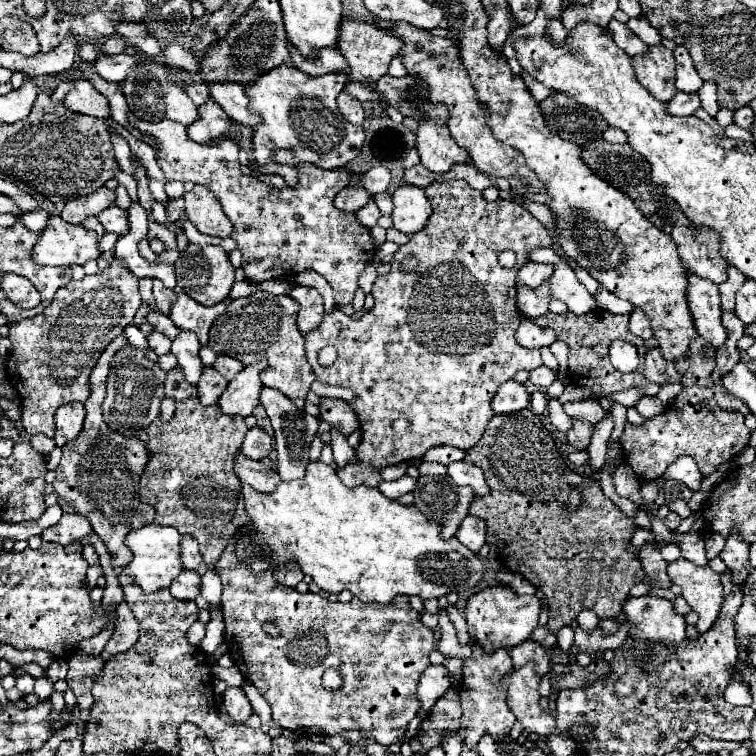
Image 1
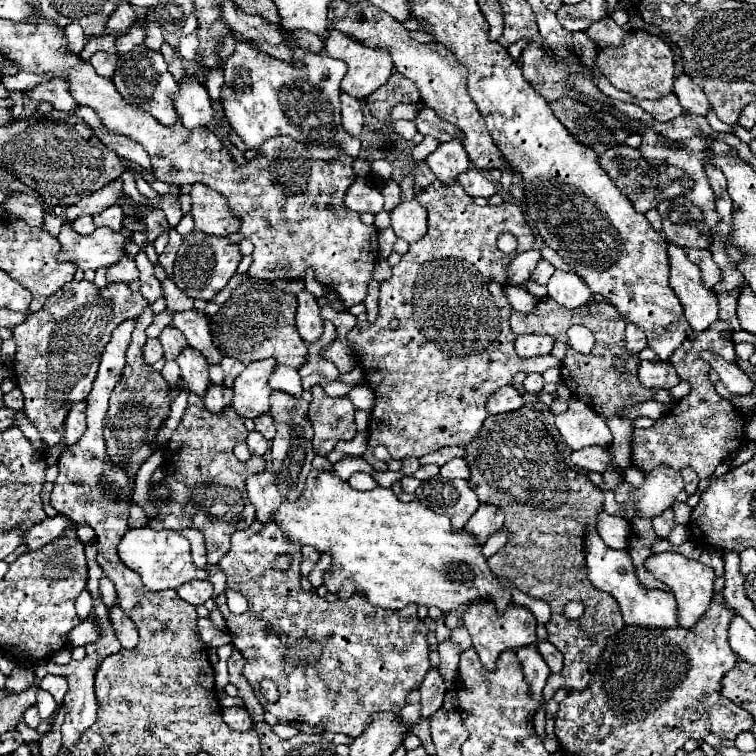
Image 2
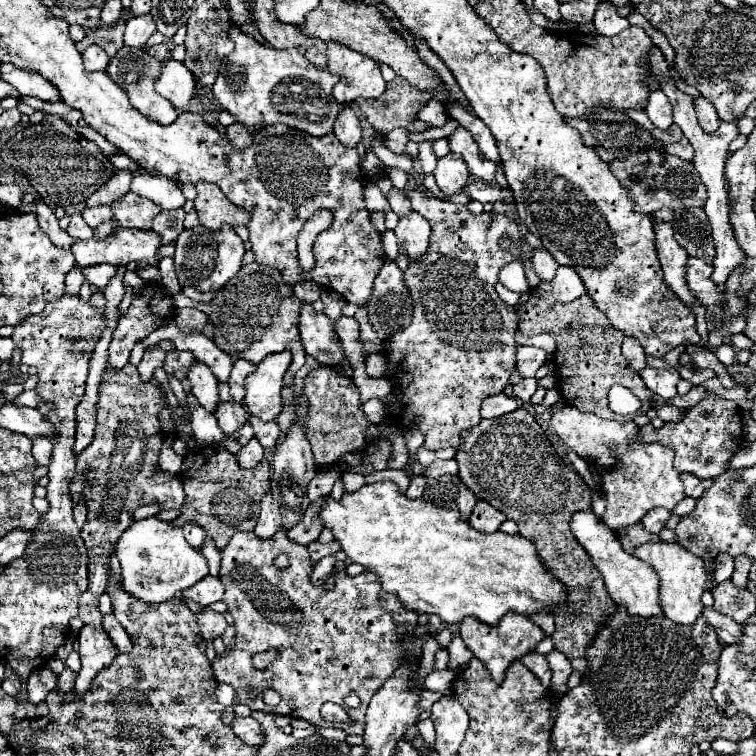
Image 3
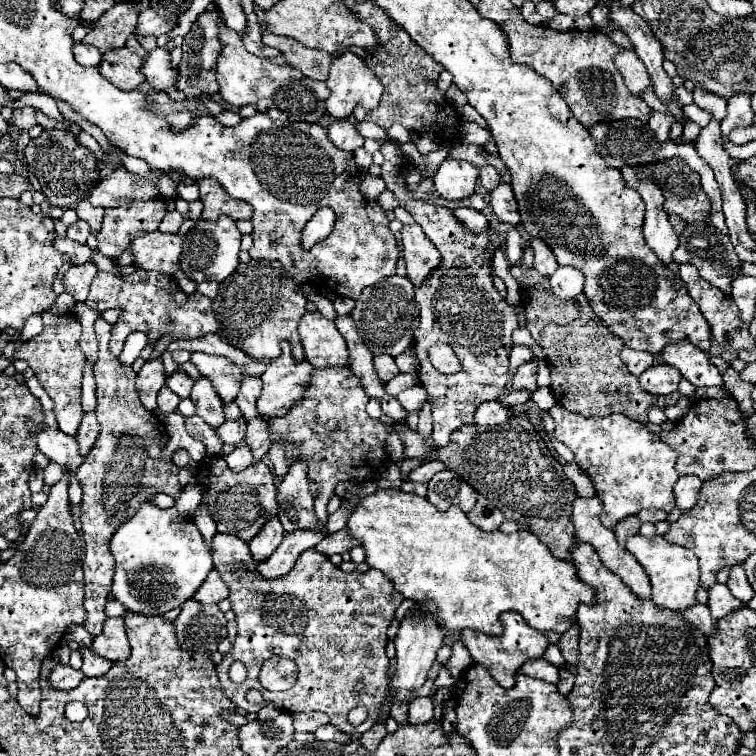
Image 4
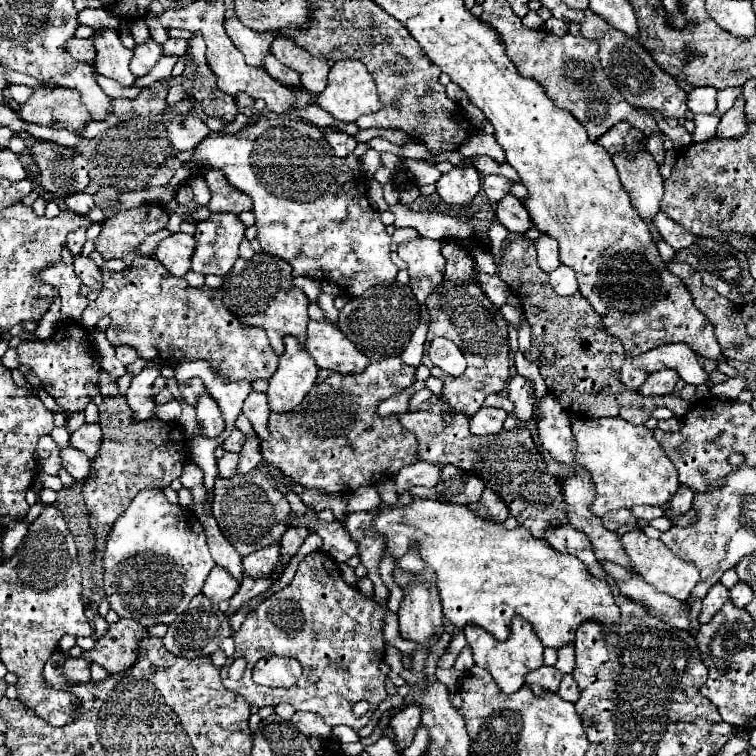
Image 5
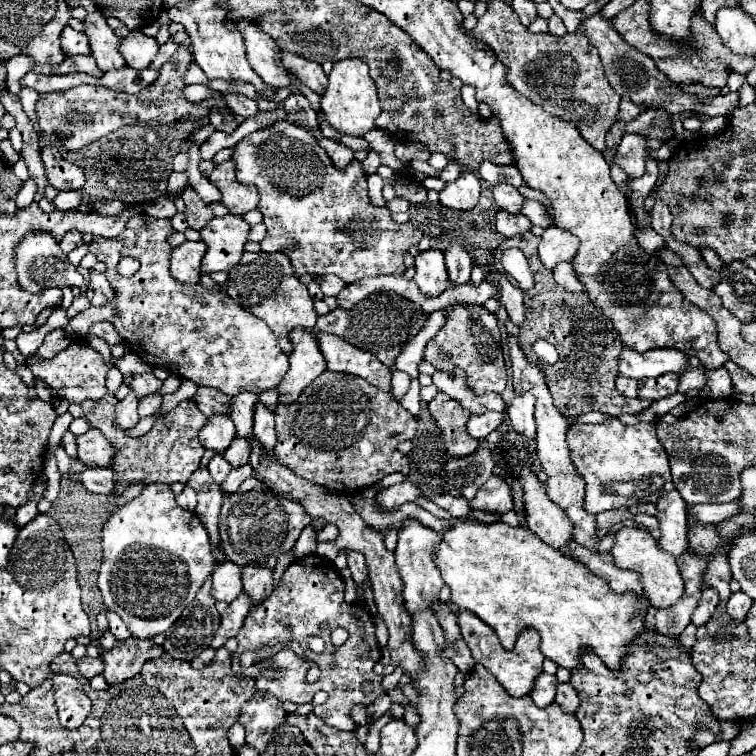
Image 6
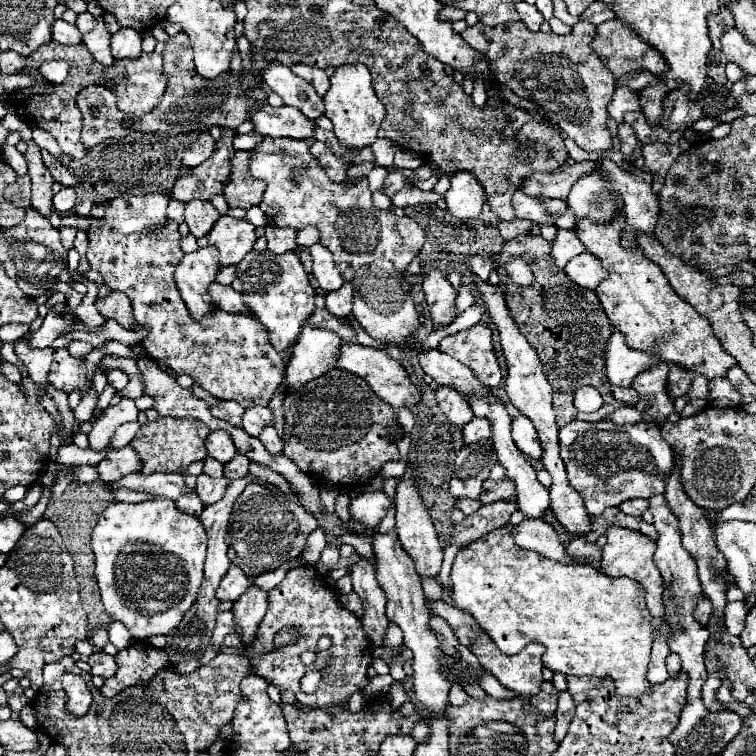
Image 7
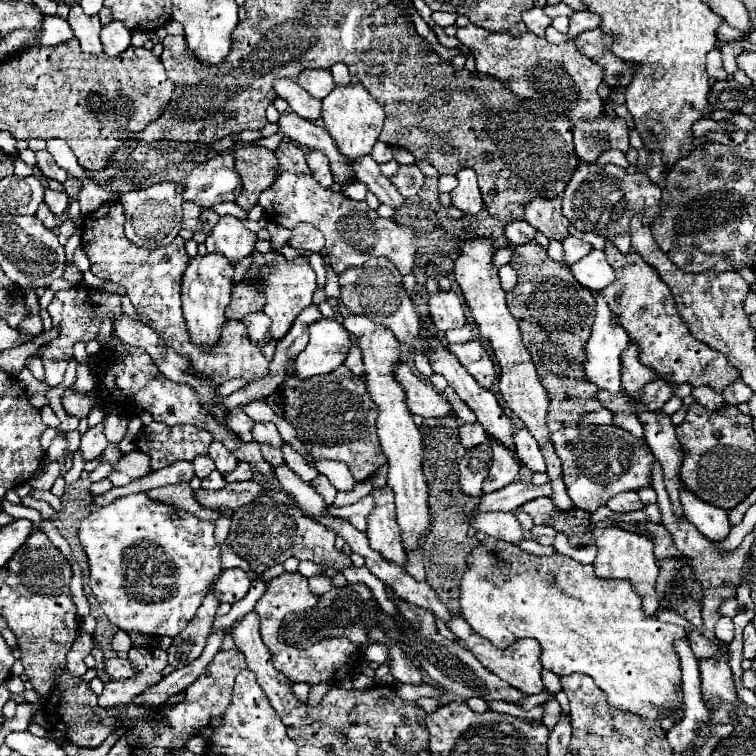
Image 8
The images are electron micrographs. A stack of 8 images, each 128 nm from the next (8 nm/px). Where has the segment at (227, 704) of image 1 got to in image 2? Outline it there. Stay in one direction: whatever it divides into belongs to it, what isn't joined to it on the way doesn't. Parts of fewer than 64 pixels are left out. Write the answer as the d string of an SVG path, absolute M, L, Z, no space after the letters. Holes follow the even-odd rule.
M232 706L232 708L224 708L222 710L222 716L224 716L224 722L232 728L232 730L238 730L238 732L244 732L252 726L252 718L248 714L246 708L242 706Z

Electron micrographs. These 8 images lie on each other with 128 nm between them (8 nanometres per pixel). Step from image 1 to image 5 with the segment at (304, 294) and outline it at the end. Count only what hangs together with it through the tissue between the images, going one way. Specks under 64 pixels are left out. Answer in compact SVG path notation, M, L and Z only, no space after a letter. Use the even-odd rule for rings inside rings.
M326 320L308 322L304 346L318 368L330 368L340 374L356 374L370 364L368 356L364 356L348 338L344 338L338 326Z

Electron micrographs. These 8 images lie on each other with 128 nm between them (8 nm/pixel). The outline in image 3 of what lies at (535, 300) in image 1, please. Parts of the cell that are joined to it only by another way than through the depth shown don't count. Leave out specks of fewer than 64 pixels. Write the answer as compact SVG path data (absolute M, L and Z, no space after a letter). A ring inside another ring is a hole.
M500 282L496 284L496 292L498 292L498 296L500 296L506 304L510 304L510 306L518 306L518 304L520 304L520 294L504 288Z

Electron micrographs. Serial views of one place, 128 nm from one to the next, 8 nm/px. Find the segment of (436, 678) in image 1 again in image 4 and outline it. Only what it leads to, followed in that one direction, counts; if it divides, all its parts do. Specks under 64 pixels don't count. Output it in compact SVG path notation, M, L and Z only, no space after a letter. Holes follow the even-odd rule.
M422 696L410 702L408 708L408 722L410 724L424 724L430 722L434 716L434 698L432 696Z

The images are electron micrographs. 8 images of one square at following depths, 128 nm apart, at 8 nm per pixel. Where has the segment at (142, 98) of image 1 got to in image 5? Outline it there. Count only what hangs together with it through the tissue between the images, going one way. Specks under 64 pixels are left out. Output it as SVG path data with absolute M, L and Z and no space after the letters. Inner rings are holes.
M102 30L94 36L96 48L96 72L100 76L112 78L122 86L132 86L136 76L130 72L128 64L132 60L132 50L124 48L116 30ZM176 114L174 120L166 126L166 130L168 130L168 140L178 150L194 148L210 132L208 126L192 114Z

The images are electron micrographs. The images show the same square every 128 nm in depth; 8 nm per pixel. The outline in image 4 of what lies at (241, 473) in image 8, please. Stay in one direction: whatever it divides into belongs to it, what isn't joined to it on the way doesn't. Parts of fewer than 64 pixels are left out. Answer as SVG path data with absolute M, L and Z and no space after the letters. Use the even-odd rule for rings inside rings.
M240 416L238 420L224 420L218 428L216 434L222 442L226 444L236 444L244 438L244 430L246 430L246 418Z

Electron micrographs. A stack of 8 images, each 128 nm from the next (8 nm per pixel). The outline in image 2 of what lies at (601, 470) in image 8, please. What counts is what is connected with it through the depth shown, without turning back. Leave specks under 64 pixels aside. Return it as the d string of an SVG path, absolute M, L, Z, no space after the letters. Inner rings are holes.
M570 400L568 410L556 416L556 428L572 450L586 446L606 448L612 444L612 432L604 418L580 400ZM658 466L652 474L646 474L646 482L640 488L634 488L628 482L622 482L614 488L616 502L624 506L624 518L642 516L658 516L664 510L672 508L676 496L684 490L684 480L678 470Z

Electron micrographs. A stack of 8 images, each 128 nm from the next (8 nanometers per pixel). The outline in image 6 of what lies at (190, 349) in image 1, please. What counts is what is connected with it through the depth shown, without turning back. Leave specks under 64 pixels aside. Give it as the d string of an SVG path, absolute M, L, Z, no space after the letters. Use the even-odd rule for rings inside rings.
M214 414L212 418L206 420L206 424L200 428L200 442L204 448L216 450L222 454L232 438L236 436L234 422L226 414Z

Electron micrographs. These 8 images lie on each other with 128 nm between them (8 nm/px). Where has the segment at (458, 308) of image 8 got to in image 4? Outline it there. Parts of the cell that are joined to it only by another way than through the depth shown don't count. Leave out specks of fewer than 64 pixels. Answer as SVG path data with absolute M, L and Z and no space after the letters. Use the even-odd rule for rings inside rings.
M406 224L402 226L400 234L404 244L404 260L408 268L406 276L414 282L414 286L418 286L430 274L430 270L440 264L440 254L432 246L432 242L428 242L428 236L424 234L422 226ZM408 348L404 354L396 358L396 364L402 372L416 372L416 354L412 348Z

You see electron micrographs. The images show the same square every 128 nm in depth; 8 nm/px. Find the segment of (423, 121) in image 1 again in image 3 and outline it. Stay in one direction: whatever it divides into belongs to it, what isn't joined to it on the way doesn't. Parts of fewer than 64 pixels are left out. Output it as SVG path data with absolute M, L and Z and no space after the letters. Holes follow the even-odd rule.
M452 152L448 156L438 158L438 166L434 170L434 178L438 188L444 194L456 194L464 188L468 182L468 166L464 166L464 160L460 156L454 156Z

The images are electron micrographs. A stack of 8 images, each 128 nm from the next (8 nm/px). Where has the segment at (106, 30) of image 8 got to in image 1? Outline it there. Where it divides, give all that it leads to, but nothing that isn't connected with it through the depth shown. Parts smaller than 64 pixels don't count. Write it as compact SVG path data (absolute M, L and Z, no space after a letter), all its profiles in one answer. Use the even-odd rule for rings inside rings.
M214 100L200 106L198 114L200 114L200 118L192 126L186 128L188 136L194 142L212 142L212 140L224 138L232 126L230 116Z

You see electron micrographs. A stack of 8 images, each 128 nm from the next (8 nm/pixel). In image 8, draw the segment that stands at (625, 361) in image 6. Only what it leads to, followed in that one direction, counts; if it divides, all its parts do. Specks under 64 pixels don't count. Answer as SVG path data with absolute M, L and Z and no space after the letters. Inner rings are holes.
M592 292L596 298L596 320L592 326L592 336L586 344L586 378L594 384L598 384L602 390L610 390L612 394L622 392L622 382L620 382L620 374L622 374L622 352L628 346L628 334L620 324L614 324L614 314L608 308L604 296L600 292Z

